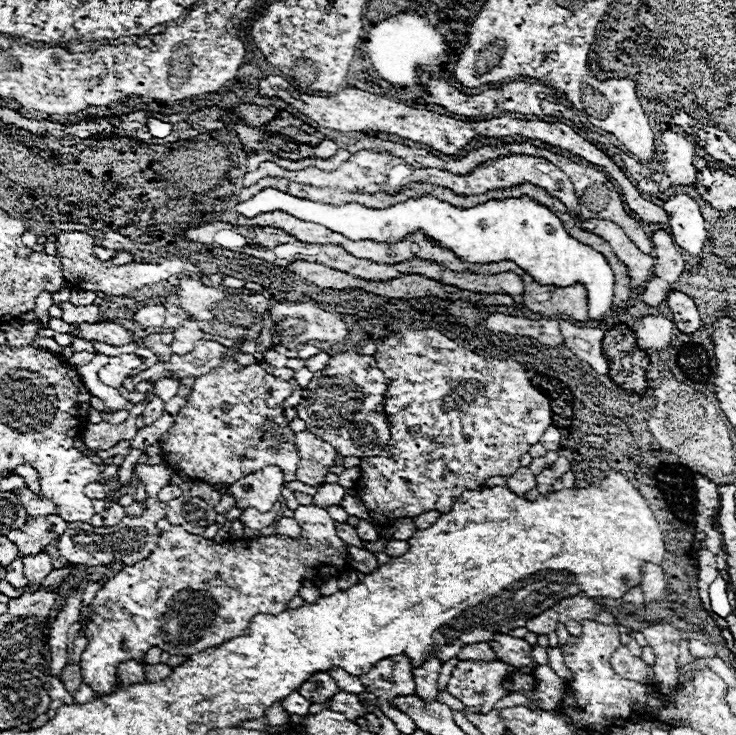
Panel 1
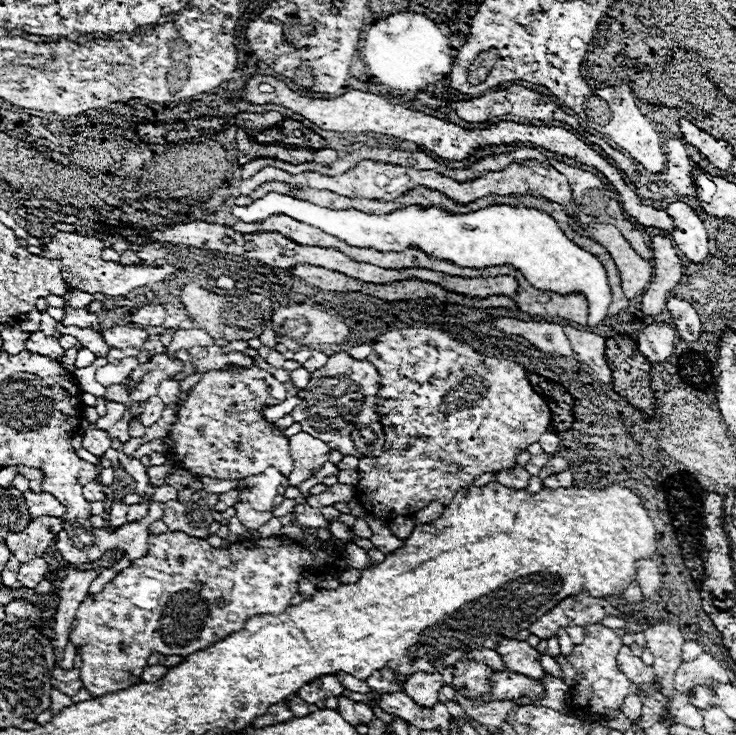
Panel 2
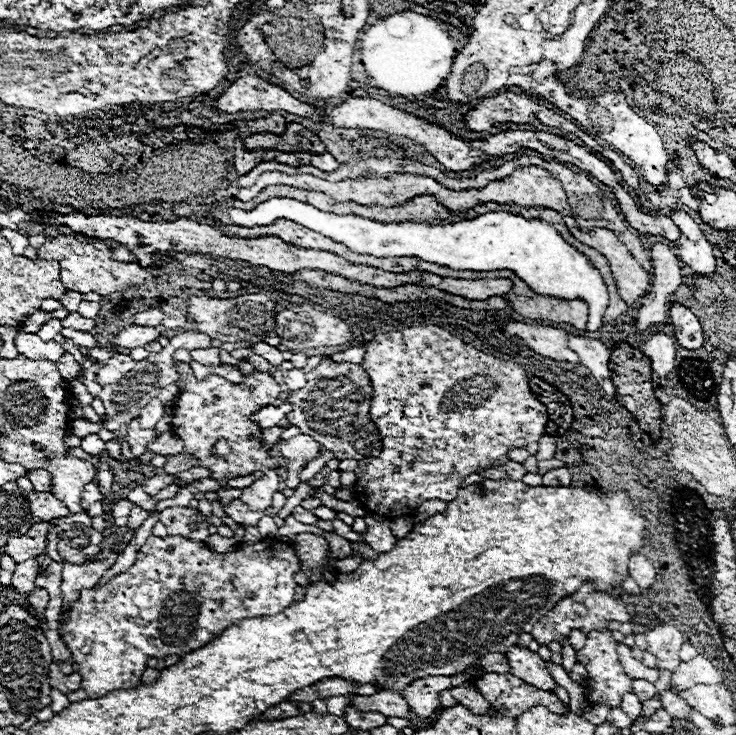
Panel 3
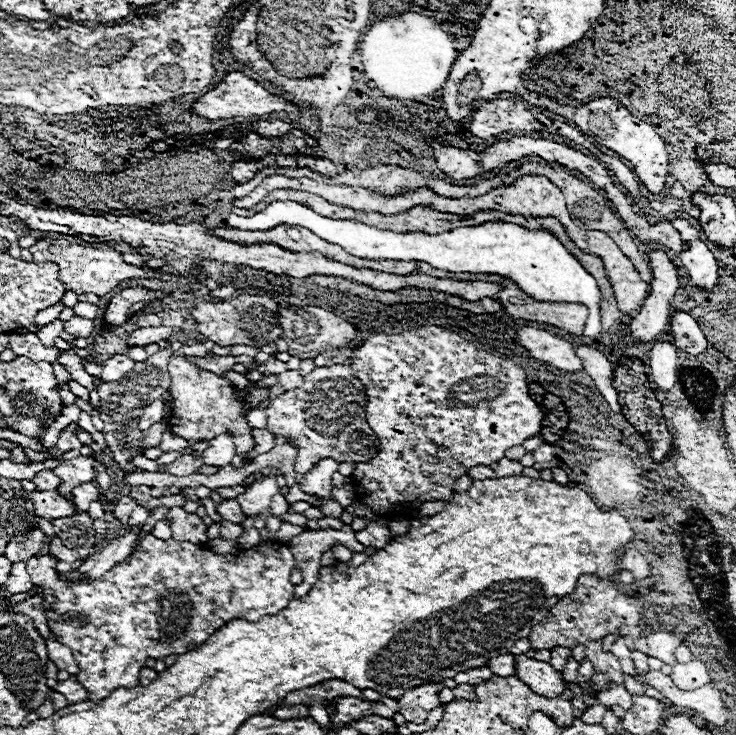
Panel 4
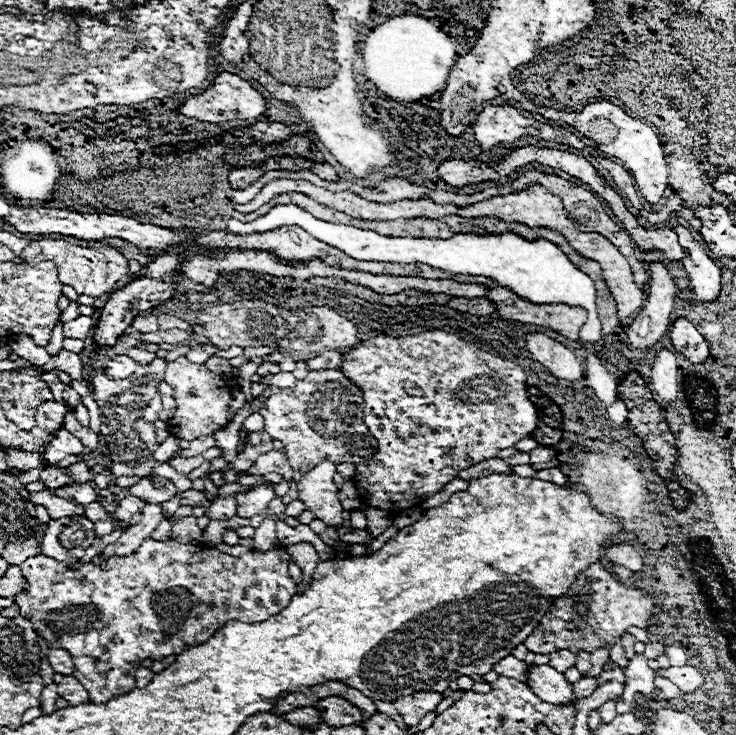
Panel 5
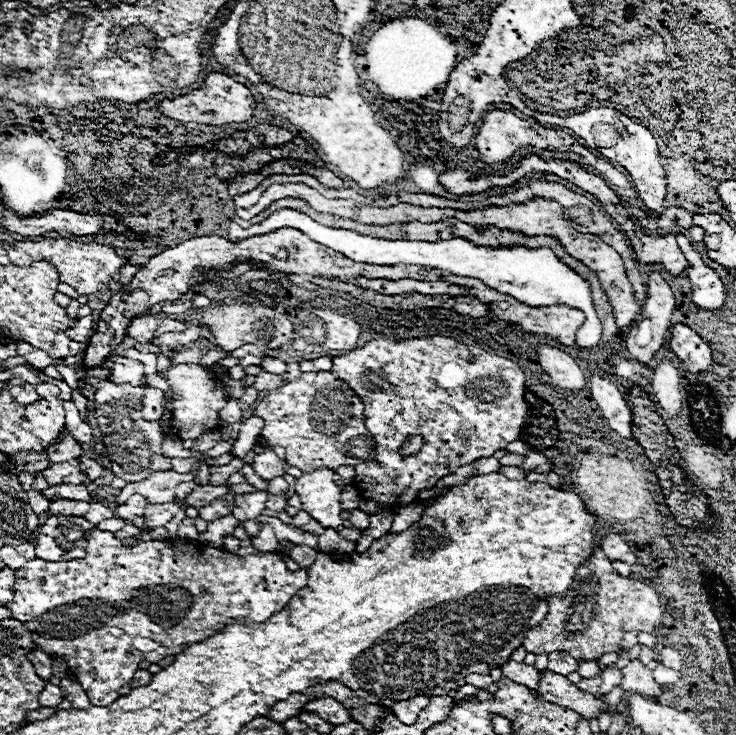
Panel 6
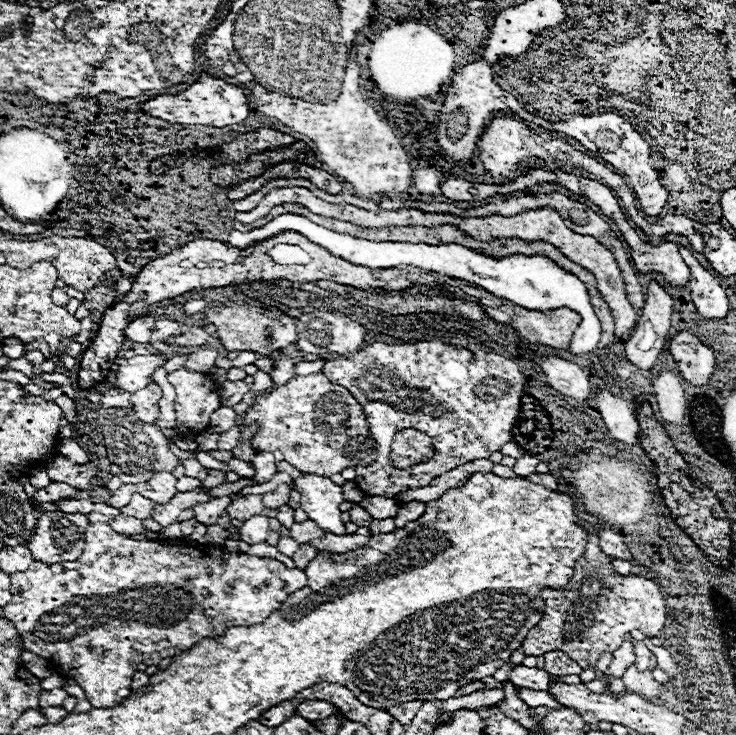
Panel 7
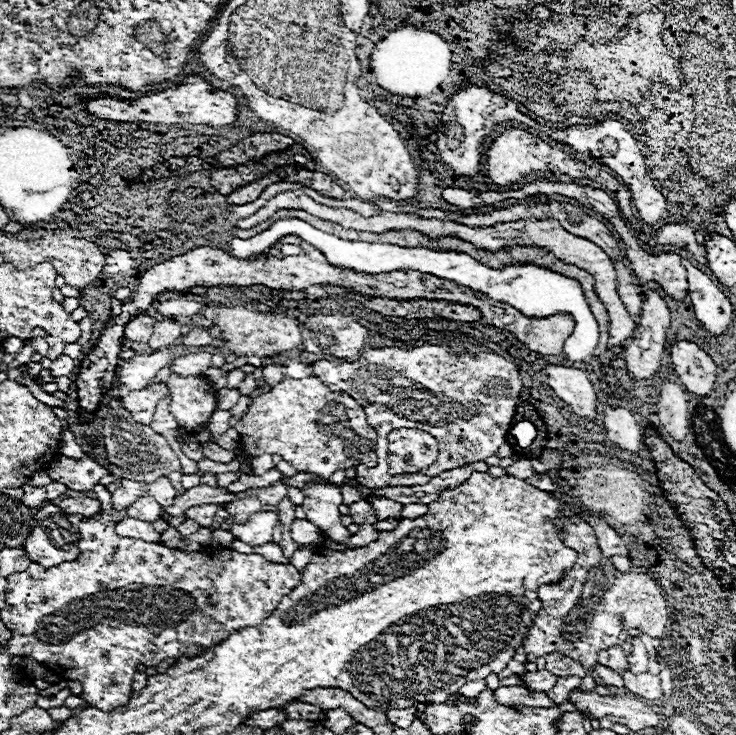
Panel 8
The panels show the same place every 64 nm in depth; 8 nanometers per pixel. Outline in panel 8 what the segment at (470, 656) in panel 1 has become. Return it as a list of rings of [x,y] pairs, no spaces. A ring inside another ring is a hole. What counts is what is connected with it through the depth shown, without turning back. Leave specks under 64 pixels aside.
[[[536,670],[536,672],[522,672],[524,676],[524,686],[530,690],[550,690],[556,684],[556,676],[552,676],[548,670]]]

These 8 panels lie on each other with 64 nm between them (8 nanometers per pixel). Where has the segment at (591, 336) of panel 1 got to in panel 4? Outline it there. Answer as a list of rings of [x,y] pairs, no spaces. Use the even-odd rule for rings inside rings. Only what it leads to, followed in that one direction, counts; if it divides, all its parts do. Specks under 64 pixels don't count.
[[[580,344],[574,350],[582,358],[584,370],[594,380],[594,384],[600,390],[600,394],[604,396],[604,400],[618,414],[622,410],[622,406],[618,404],[618,392],[612,386],[612,362],[598,348],[592,348],[592,346],[586,346],[586,344]]]

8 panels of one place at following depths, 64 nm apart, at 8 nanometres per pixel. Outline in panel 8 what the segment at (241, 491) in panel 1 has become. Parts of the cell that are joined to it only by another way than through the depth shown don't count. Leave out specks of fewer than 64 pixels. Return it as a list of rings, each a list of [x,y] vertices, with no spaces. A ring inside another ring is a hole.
[[[248,496],[242,500],[234,500],[226,506],[228,510],[228,518],[236,524],[244,524],[252,514],[262,512],[262,502],[256,496]]]

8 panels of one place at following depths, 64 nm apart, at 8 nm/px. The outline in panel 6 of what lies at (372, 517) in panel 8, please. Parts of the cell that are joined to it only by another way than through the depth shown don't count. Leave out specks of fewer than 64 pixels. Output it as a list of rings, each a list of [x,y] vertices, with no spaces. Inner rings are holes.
[[[352,510],[350,522],[352,522],[352,526],[358,528],[358,530],[366,530],[368,524],[370,524],[370,522],[368,522],[368,514],[362,512],[362,510]]]

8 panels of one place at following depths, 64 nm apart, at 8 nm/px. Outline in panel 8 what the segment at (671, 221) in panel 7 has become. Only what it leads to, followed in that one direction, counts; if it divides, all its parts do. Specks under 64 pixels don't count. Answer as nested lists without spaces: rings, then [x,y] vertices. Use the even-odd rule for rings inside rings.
[[[662,224],[658,230],[652,232],[648,242],[662,244],[662,246],[678,246],[684,252],[692,254],[698,262],[706,262],[704,246],[696,242],[694,230],[688,228],[686,224]]]

